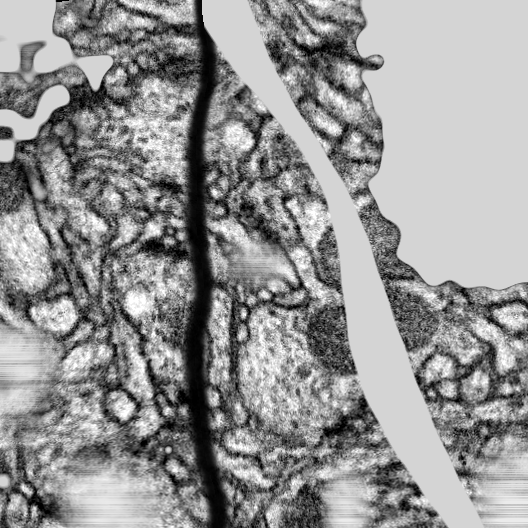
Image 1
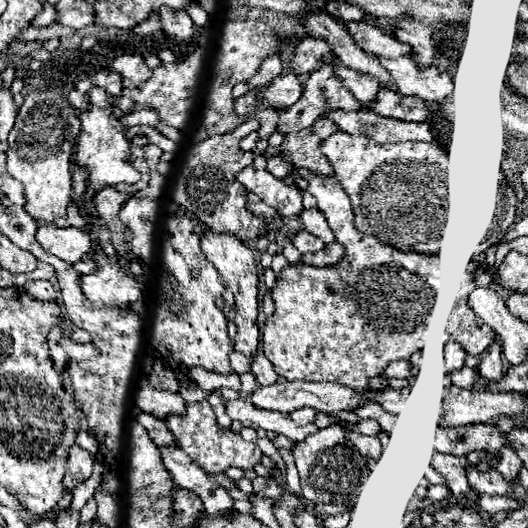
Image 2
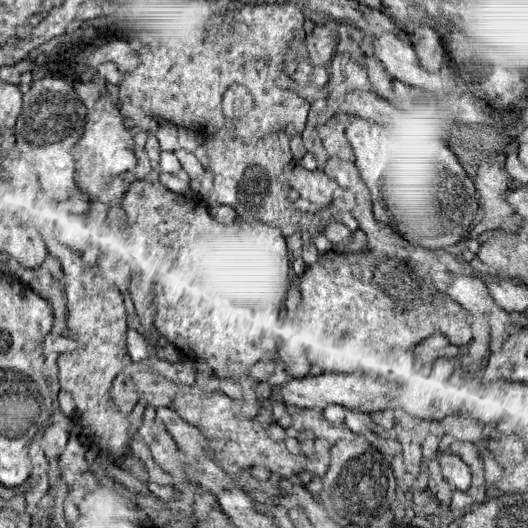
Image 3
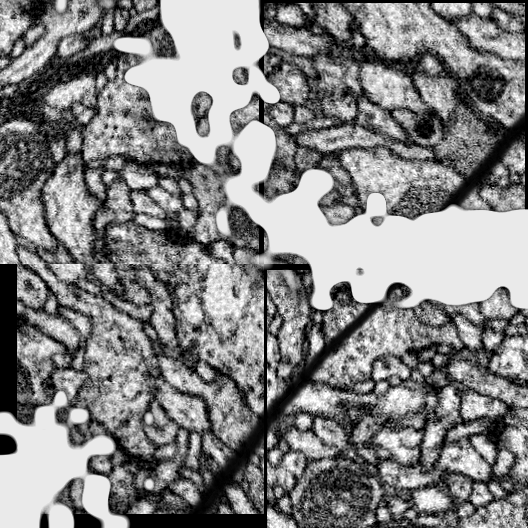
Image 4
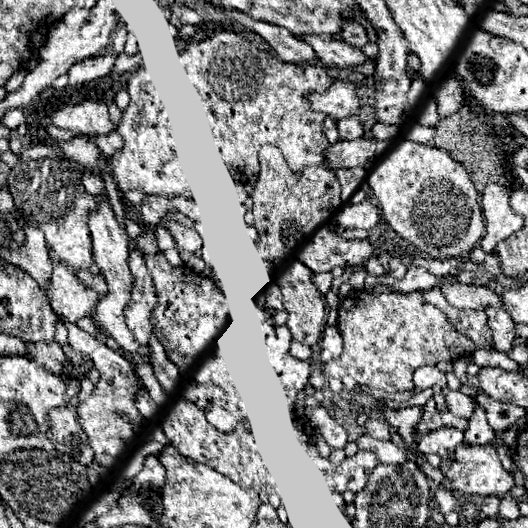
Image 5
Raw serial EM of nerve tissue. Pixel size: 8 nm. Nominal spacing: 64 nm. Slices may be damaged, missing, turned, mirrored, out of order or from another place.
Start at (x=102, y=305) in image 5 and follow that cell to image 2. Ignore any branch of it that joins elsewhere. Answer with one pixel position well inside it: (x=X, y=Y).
(x=101, y=149)

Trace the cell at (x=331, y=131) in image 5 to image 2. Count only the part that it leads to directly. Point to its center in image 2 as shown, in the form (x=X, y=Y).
(x=270, y=69)

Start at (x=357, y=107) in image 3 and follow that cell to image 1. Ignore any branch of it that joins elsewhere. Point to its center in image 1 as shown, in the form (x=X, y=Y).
(x=353, y=179)

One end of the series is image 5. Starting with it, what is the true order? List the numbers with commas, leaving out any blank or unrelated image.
5, 4, 3, 2, 1

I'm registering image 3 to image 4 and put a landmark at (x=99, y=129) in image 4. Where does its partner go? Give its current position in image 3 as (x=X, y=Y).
(x=133, y=91)

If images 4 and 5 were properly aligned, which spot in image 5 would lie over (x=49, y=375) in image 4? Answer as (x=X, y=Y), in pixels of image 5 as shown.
(x=54, y=418)

